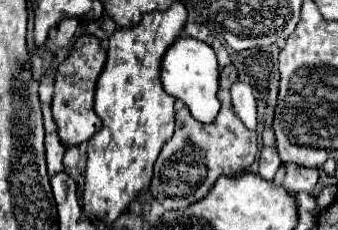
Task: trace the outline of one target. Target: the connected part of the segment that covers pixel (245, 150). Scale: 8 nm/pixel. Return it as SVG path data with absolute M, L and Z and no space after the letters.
M221 105L219 115L209 125L195 121L187 109L179 109L175 121L175 135L165 143L155 163L151 193L165 209L183 209L205 197L217 177L233 177L247 171L253 165L257 153L259 143L255 131L249 131L241 123L241 119L233 113L231 105Z

